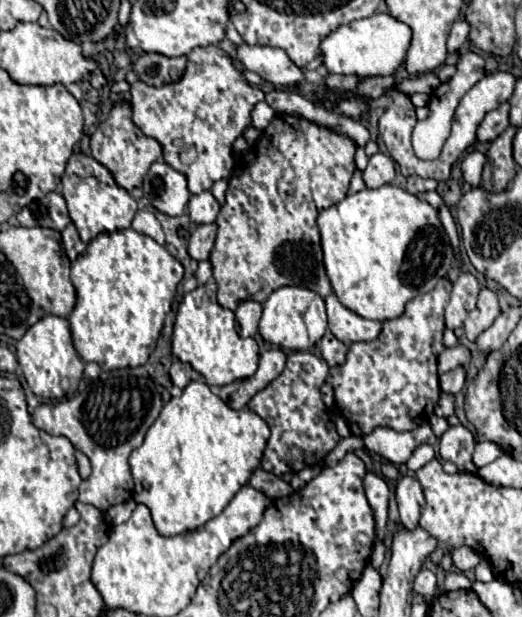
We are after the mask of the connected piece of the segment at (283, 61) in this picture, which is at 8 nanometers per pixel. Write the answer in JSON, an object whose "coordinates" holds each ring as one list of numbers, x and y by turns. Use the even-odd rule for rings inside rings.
{"coordinates":[[238,45,236,59,248,69,258,73,272,85,292,85,304,79,300,67,296,67,284,51,268,45]]}

